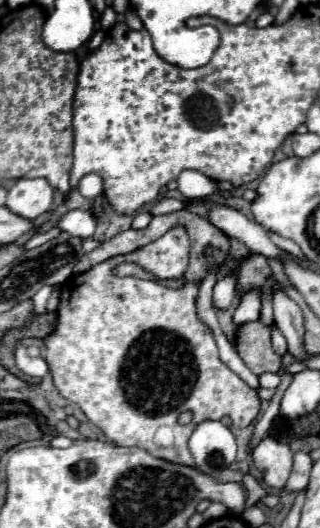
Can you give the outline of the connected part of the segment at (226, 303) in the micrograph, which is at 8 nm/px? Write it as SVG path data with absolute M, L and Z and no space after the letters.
M236 271L226 273L214 287L214 303L222 309L228 309L232 303L232 295L234 295L234 287L236 287Z

